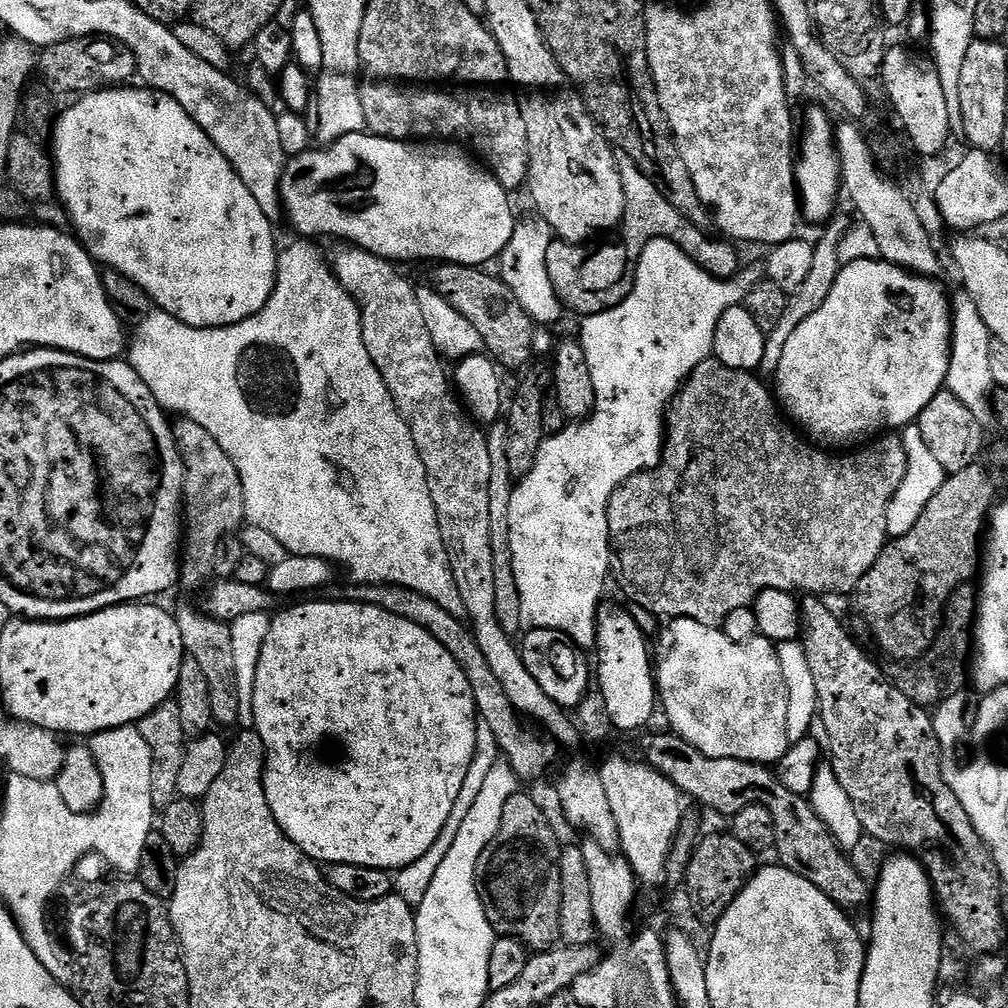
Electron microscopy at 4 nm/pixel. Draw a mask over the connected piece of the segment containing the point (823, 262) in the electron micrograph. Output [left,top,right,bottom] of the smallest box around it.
[758,215,851,378]

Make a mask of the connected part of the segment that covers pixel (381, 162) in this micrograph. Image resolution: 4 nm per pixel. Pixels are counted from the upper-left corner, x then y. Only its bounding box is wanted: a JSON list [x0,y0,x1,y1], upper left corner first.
[280,130,518,266]

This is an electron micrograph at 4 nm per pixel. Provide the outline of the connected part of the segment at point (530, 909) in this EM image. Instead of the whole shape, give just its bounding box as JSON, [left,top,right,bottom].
[476,790,562,953]

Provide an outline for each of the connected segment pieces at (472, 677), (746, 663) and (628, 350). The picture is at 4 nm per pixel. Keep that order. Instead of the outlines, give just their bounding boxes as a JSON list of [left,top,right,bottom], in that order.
[[331,584,557,782],[654,618,790,766],[508,238,766,650]]

